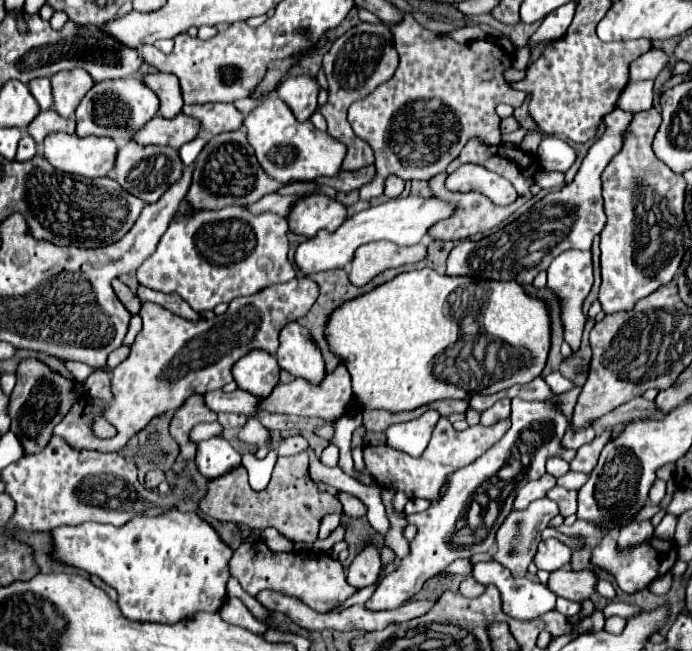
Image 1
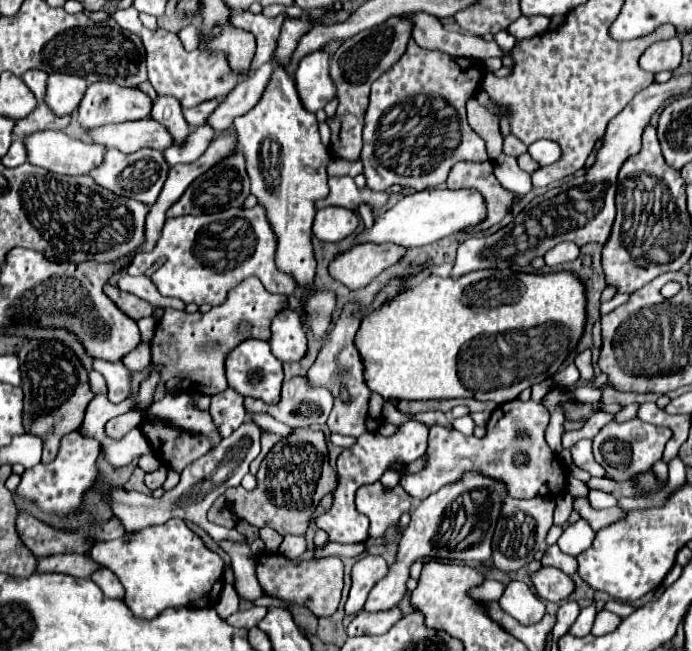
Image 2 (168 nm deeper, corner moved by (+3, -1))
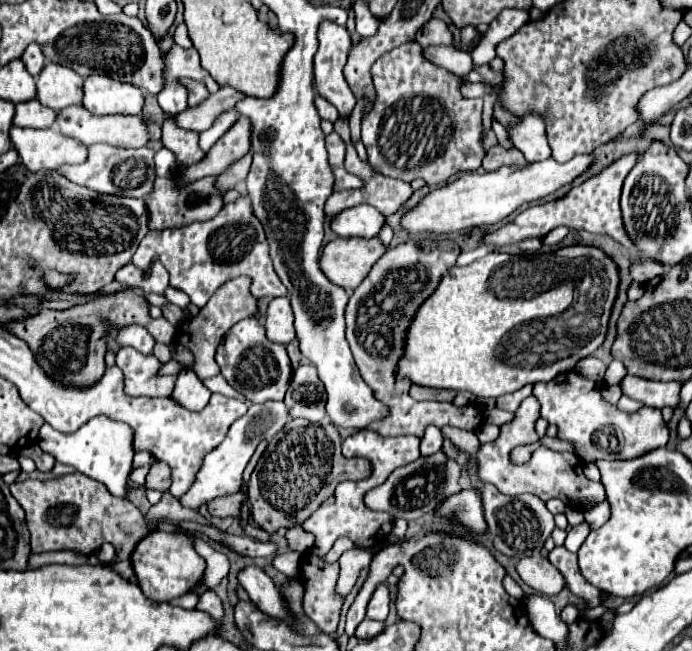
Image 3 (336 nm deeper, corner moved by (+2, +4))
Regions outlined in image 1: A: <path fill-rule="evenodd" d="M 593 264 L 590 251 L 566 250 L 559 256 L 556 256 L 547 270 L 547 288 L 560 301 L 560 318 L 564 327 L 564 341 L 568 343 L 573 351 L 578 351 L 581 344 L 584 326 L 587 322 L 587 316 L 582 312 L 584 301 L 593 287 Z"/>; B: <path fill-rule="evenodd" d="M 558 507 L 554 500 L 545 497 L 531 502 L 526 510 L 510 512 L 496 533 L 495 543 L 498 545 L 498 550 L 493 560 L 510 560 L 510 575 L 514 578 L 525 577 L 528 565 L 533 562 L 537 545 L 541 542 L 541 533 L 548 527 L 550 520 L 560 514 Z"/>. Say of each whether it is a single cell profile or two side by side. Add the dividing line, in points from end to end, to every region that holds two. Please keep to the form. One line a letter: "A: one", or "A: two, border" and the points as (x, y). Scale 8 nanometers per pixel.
A: one
B: one

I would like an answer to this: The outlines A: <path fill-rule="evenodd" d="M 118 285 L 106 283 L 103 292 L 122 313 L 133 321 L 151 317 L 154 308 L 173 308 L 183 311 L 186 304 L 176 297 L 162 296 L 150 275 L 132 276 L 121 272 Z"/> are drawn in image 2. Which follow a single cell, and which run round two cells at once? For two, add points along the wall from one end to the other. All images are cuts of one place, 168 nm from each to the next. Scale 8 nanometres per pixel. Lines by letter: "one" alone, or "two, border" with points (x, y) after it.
A: two, border (117, 286), (136, 294), (154, 307)

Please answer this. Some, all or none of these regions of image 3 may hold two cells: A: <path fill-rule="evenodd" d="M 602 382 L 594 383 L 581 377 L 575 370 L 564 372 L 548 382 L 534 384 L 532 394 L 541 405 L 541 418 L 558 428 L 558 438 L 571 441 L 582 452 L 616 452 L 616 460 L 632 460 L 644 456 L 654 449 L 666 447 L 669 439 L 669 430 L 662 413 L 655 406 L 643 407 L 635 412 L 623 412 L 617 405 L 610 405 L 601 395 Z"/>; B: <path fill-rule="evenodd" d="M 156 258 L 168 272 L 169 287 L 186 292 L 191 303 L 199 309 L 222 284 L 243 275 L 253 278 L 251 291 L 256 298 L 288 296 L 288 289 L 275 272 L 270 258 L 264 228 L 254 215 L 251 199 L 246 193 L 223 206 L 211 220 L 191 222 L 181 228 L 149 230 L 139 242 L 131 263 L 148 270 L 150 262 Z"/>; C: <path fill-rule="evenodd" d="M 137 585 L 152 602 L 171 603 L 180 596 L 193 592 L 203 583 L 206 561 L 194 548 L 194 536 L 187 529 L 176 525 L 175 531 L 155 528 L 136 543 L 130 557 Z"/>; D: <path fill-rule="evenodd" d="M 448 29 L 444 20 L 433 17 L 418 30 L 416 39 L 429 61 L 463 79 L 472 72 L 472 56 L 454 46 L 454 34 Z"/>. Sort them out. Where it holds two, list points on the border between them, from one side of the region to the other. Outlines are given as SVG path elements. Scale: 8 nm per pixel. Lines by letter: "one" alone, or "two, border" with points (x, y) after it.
A: one
B: one
C: one
D: two, border (453, 46), (430, 45), (423, 49)

